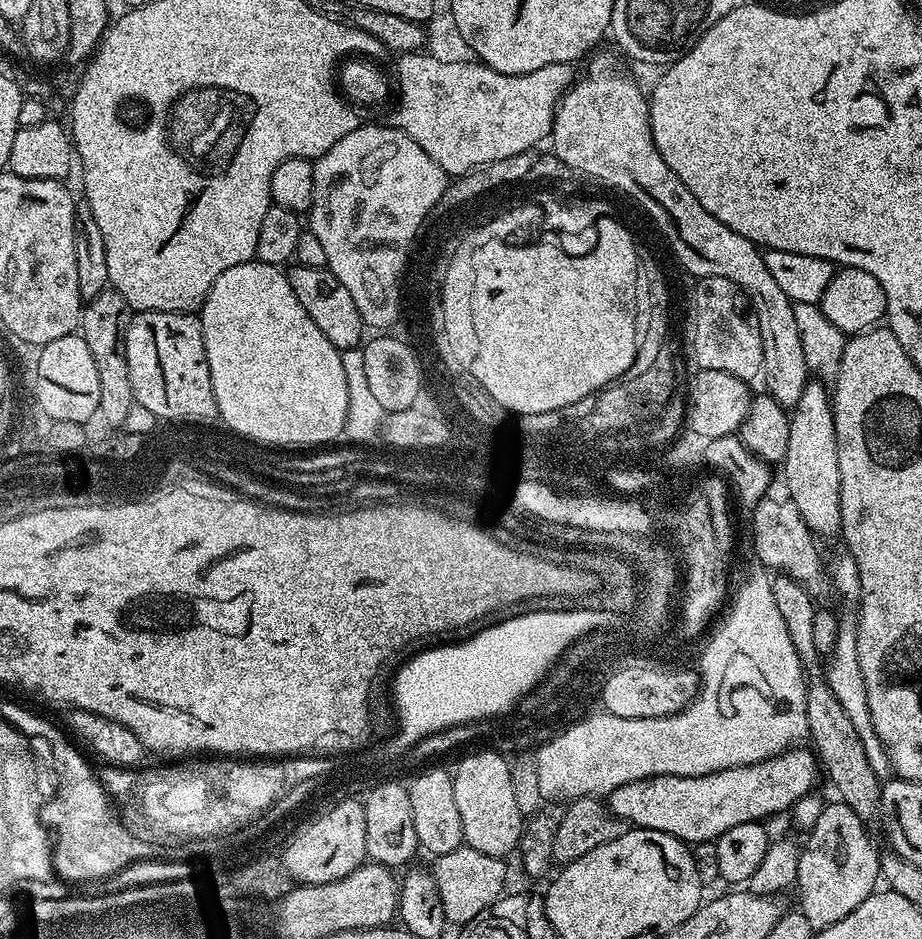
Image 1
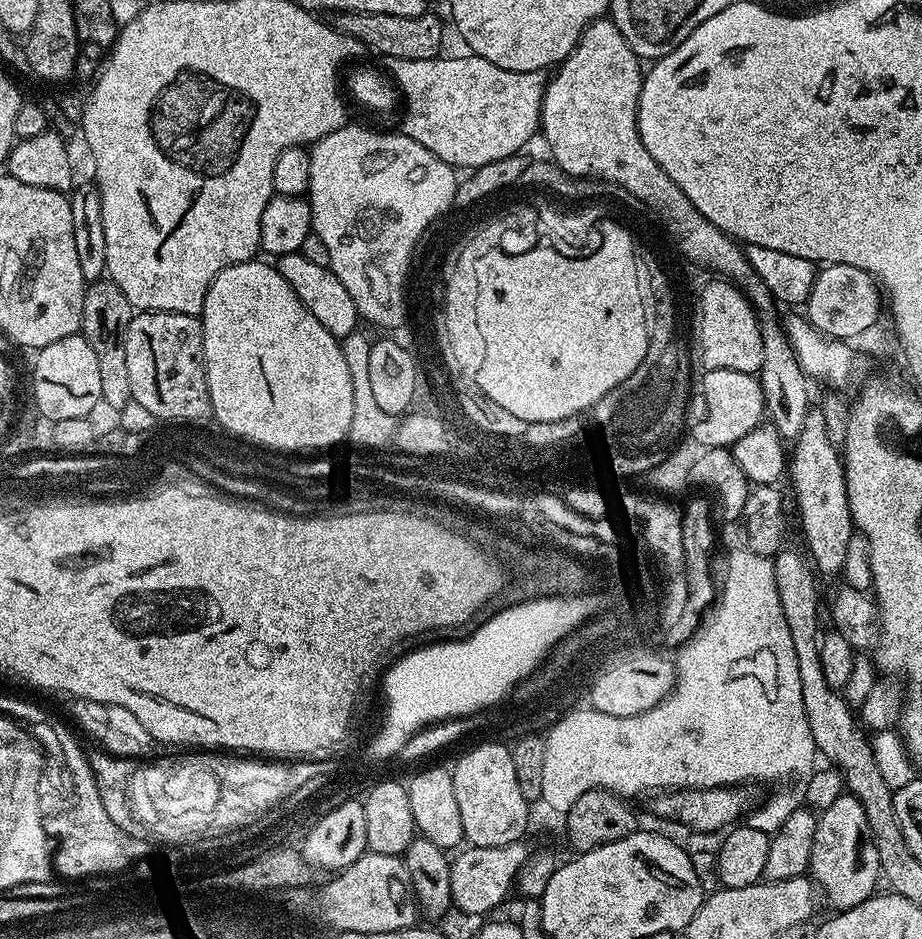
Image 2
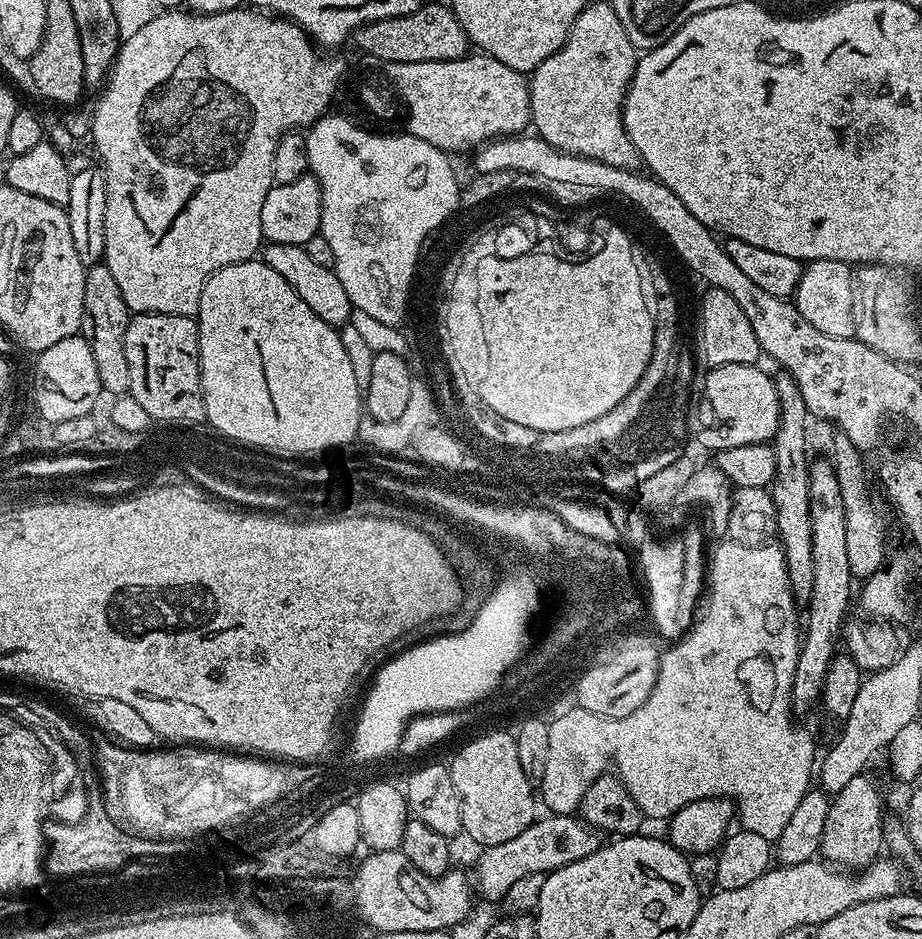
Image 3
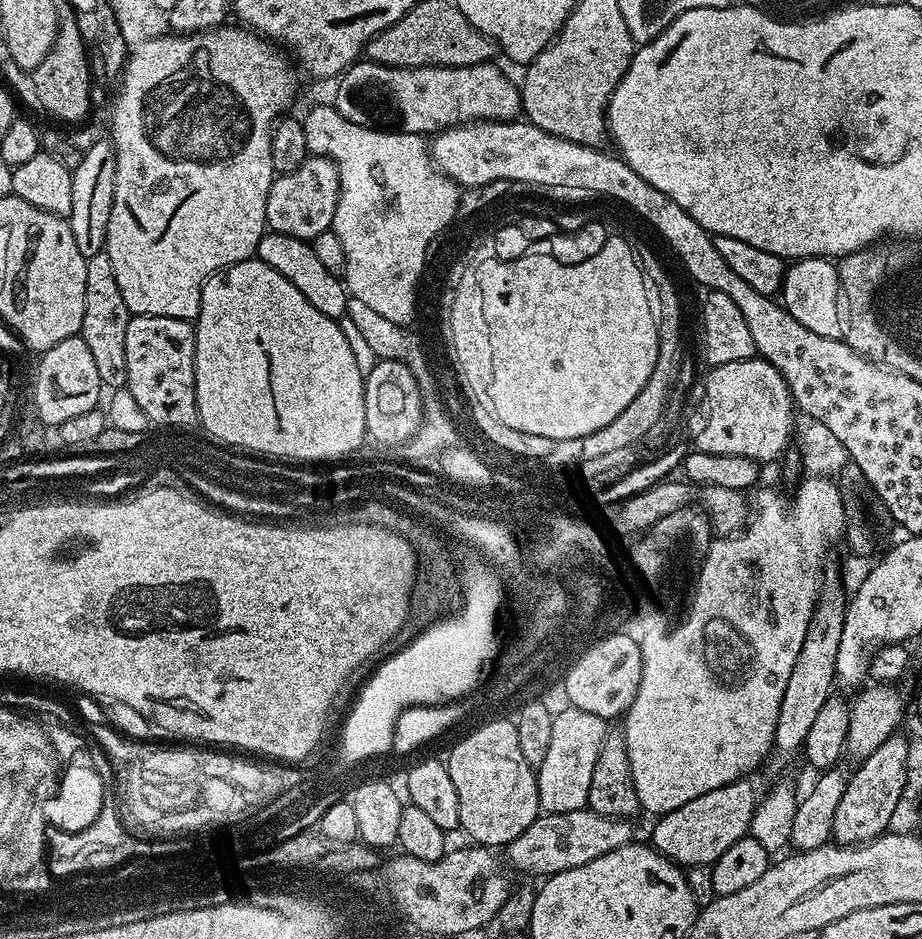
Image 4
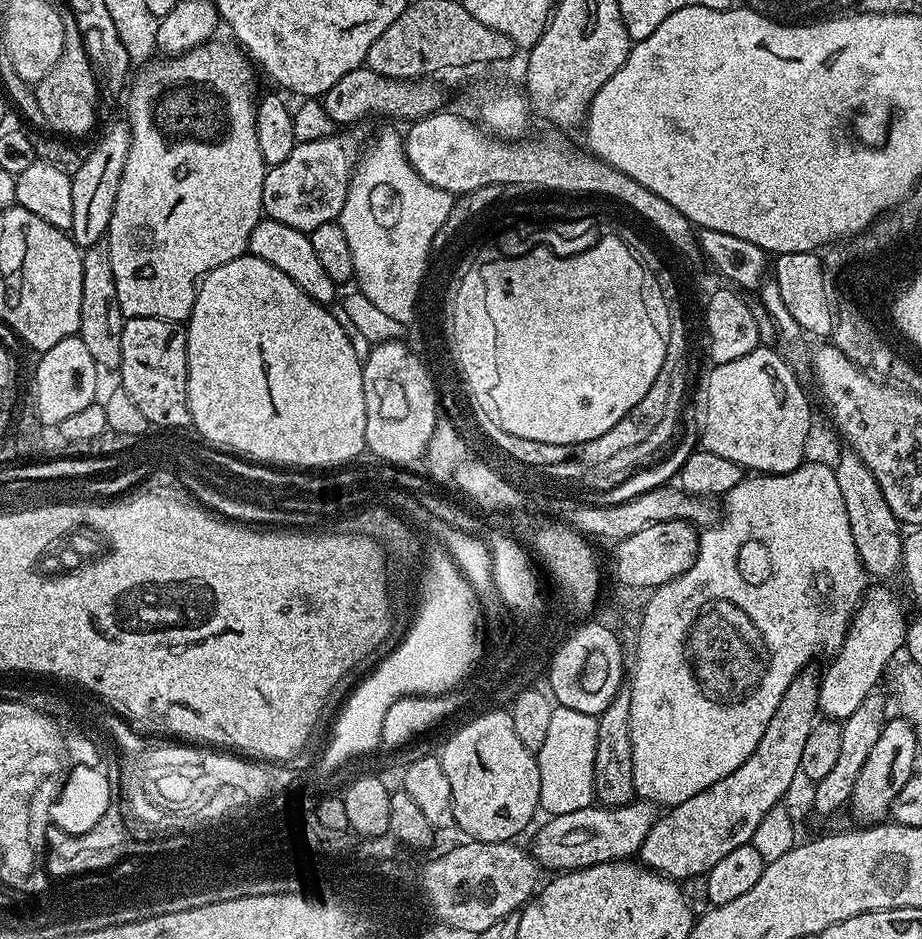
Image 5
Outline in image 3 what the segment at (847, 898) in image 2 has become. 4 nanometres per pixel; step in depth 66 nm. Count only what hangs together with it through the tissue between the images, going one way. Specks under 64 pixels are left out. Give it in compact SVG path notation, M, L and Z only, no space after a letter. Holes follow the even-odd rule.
M868 774L850 778L850 782L846 782L846 786L842 786L842 790L838 790L831 797L826 814L826 827L822 829L819 855L829 865L839 866L844 870L867 868L881 855L885 819L884 800L880 797L879 786Z

